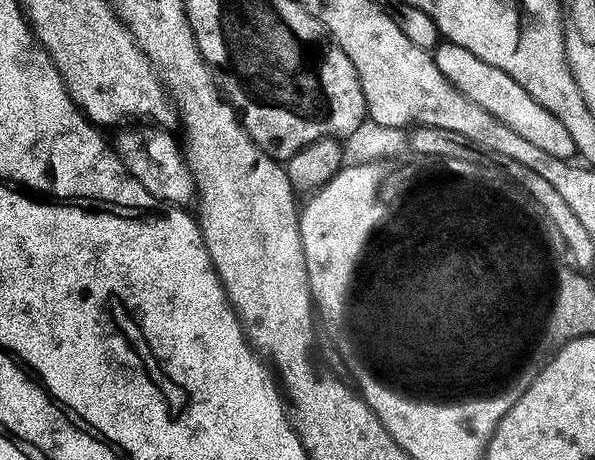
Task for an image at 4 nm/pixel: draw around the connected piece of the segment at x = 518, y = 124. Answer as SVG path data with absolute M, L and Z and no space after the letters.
M440 43L434 49L434 56L442 75L446 77L458 89L462 95L466 95L478 107L482 107L490 115L494 115L506 127L518 131L522 139L534 143L546 151L546 155L572 159L577 156L574 141L569 131L546 109L542 107L506 71L498 71L498 67L490 67L490 63L482 63L478 55L466 51L466 47L458 47L451 43Z

